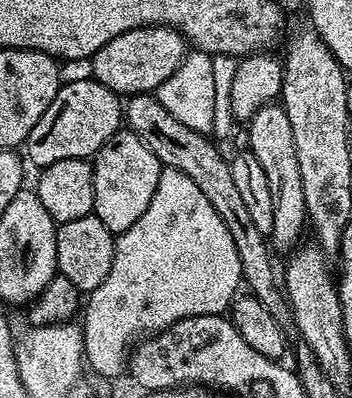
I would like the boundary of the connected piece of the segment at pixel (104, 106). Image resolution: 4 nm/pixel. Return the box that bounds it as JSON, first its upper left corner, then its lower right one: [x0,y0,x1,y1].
[22,79,122,170]

